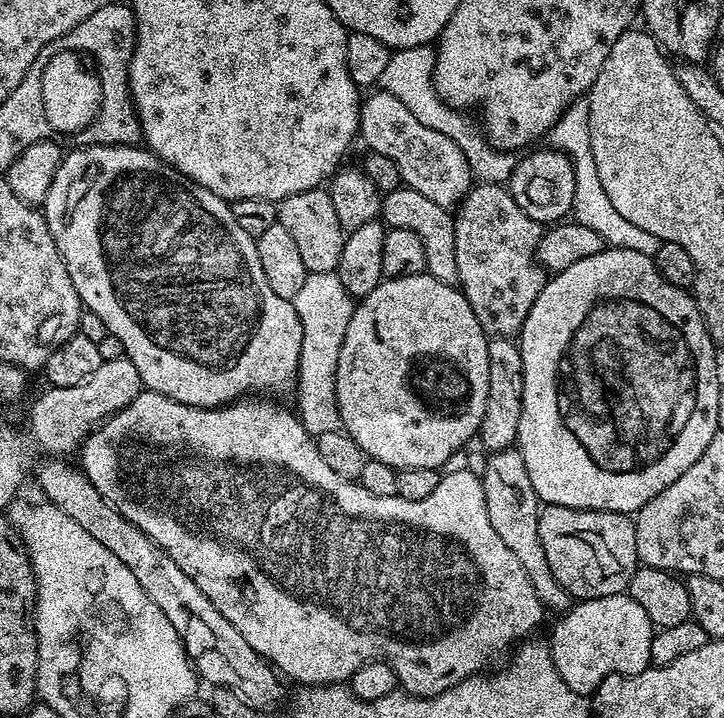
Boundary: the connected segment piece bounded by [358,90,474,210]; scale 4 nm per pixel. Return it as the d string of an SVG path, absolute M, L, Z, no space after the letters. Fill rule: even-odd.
M376 90L368 95L363 97L360 106L359 139L364 139L371 151L390 158L390 162L398 166L398 174L407 187L418 190L418 194L430 198L430 202L438 202L443 208L452 210L459 206L474 186L466 154L462 154L446 134L422 126L422 122L394 98L394 94Z

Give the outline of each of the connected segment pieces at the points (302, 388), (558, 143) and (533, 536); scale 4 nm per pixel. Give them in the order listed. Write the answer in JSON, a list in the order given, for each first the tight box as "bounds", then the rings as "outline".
[{"bounds":[294,272,354,438],"outline":[[[309,272],[294,303],[298,318],[302,322],[302,354],[298,358],[294,381],[294,406],[304,423],[304,429],[315,438],[322,434],[339,432],[342,428],[336,397],[336,371],[338,354],[342,350],[342,338],[346,338],[346,326],[350,326],[354,300],[335,272]]]},{"bounds":[546,99,661,257],"outline":[[[587,99],[575,100],[565,110],[564,117],[556,123],[546,137],[547,143],[557,152],[564,152],[572,161],[574,174],[576,175],[576,202],[574,205],[575,223],[588,226],[590,230],[597,232],[605,245],[626,250],[638,250],[638,254],[646,254],[655,257],[661,246],[654,234],[646,234],[634,226],[634,222],[626,222],[610,198],[606,198],[606,190],[602,190],[602,182],[598,182],[598,166],[594,166],[594,150],[590,150],[590,110]]]},{"bounds":[483,447,570,614],"outline":[[[515,447],[503,448],[500,452],[491,453],[488,465],[483,474],[484,493],[486,494],[486,514],[490,514],[490,526],[498,530],[498,538],[506,542],[506,547],[522,562],[522,570],[526,570],[526,578],[530,578],[530,586],[534,586],[534,594],[544,603],[549,613],[563,614],[570,607],[568,591],[550,574],[550,566],[546,562],[546,550],[542,550],[542,538],[538,538],[538,518],[542,502],[536,497],[534,486],[530,486],[530,474],[526,474],[526,462]]]}]

